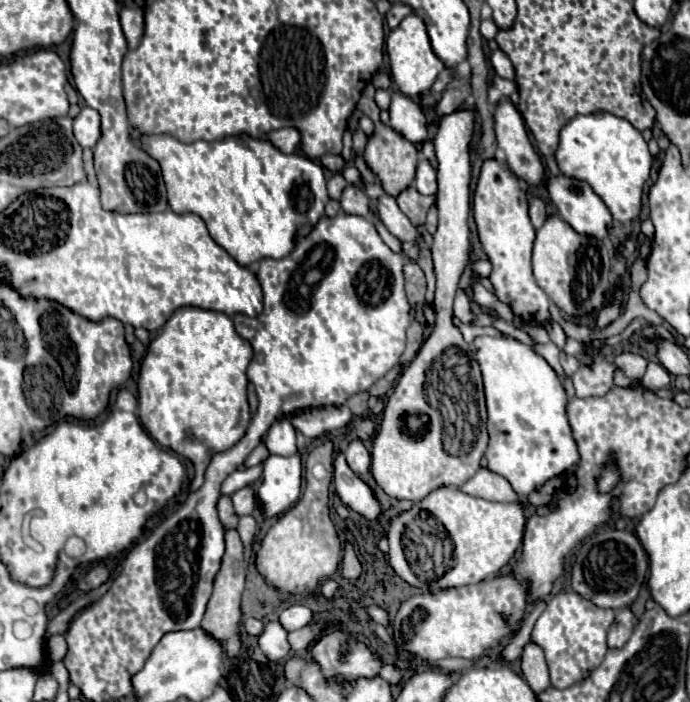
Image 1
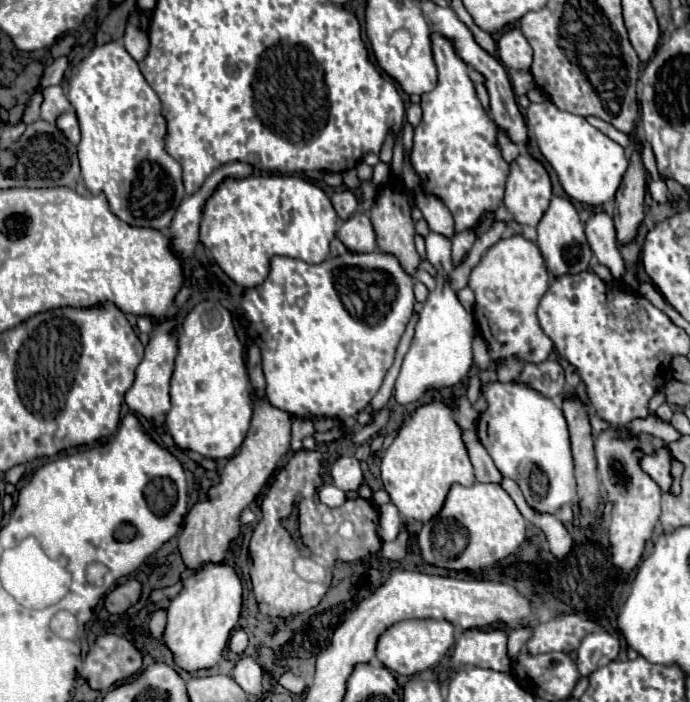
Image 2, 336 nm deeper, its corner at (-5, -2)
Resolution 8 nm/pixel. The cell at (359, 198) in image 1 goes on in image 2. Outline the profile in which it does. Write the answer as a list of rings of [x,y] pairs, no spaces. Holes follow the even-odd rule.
[[[356,214],[350,220],[342,222],[336,236],[352,254],[366,254],[376,250],[376,234],[370,218],[364,214]]]

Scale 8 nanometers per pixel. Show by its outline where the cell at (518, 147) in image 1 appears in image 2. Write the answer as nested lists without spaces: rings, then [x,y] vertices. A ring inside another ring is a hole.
[[[518,156],[510,166],[504,206],[522,226],[536,226],[552,198],[544,166],[532,156]]]

